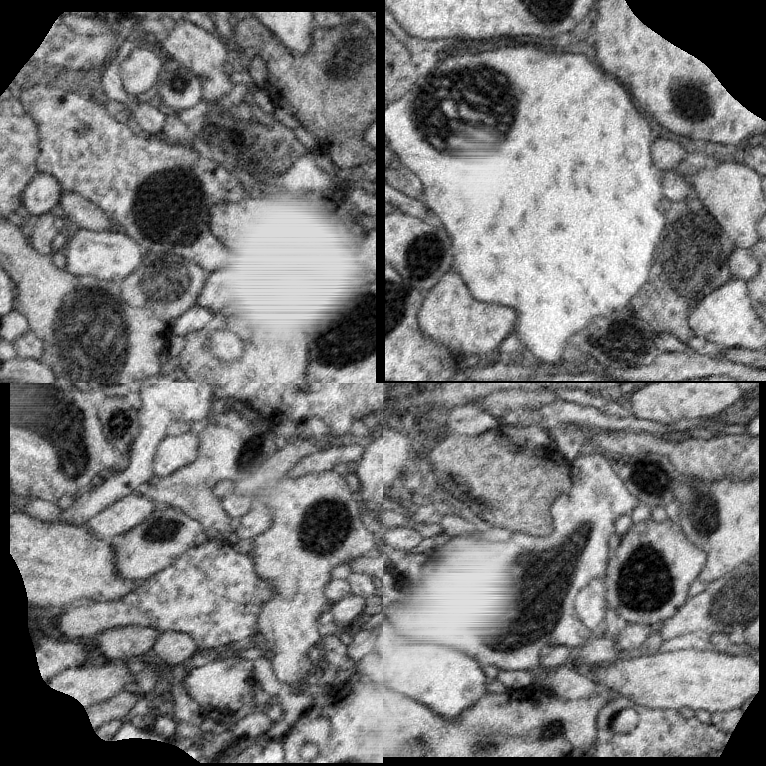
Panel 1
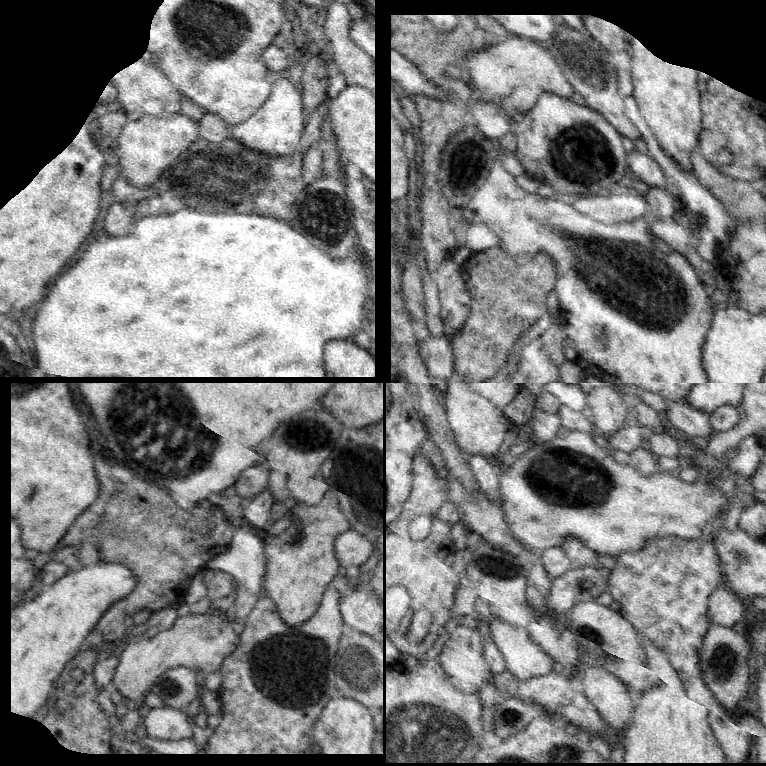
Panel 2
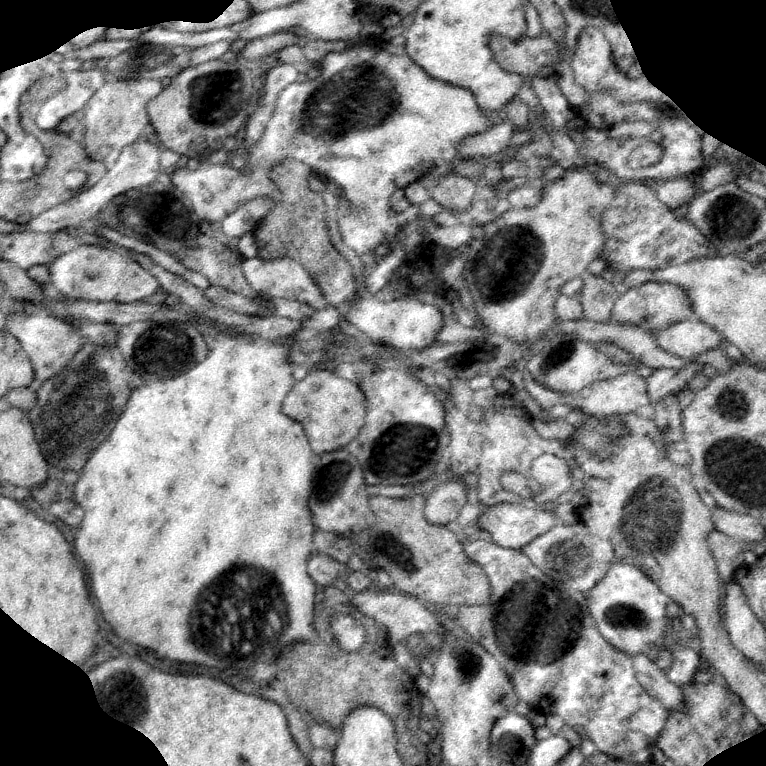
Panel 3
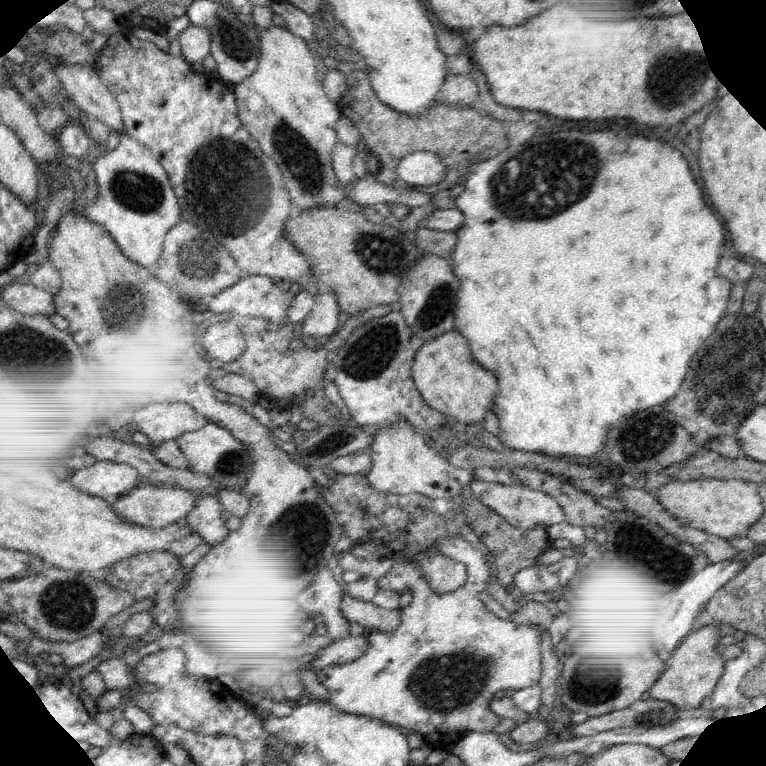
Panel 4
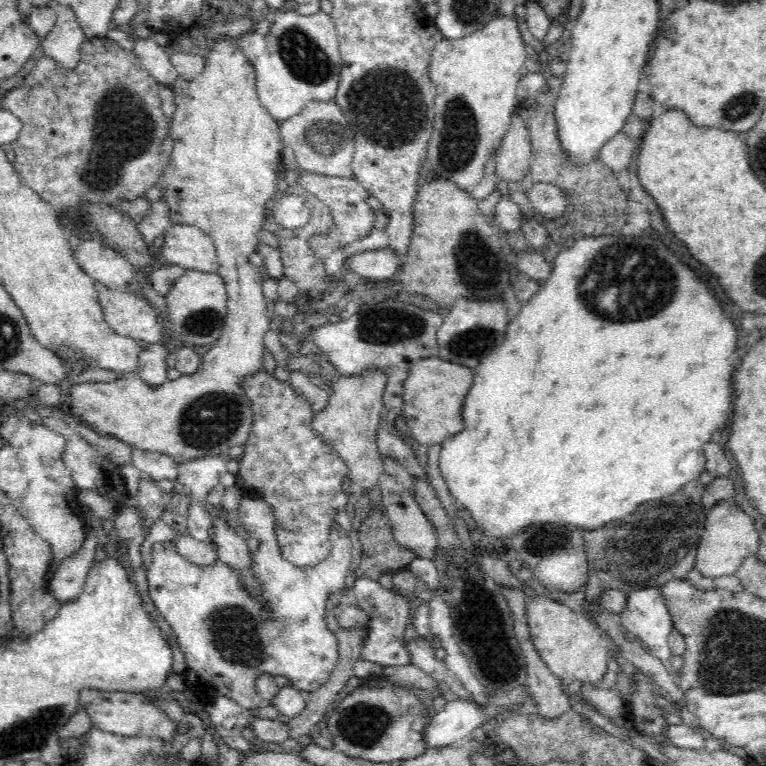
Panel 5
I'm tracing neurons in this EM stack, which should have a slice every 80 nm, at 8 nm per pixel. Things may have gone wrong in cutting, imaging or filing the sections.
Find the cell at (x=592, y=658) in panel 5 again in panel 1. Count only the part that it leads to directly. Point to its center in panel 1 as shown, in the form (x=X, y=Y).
(x=682, y=395)

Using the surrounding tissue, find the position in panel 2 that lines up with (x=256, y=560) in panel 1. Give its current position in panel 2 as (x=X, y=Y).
(x=617, y=544)

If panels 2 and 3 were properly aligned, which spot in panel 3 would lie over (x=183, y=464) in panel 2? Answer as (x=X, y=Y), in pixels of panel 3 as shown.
(x=279, y=622)

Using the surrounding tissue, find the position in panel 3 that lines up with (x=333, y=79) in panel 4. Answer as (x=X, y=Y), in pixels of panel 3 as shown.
(x=425, y=723)

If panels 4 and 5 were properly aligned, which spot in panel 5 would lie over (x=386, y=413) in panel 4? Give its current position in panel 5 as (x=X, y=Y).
(x=365, y=373)

